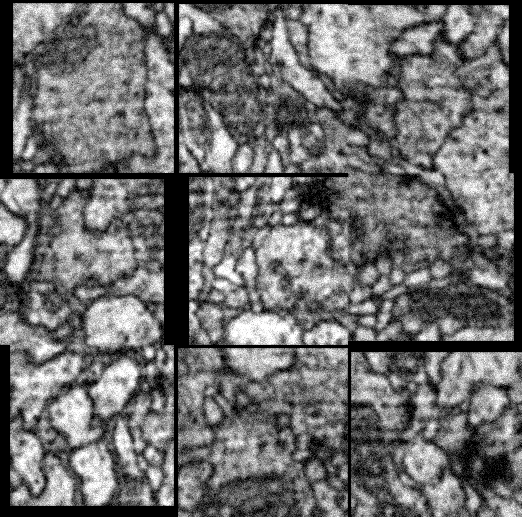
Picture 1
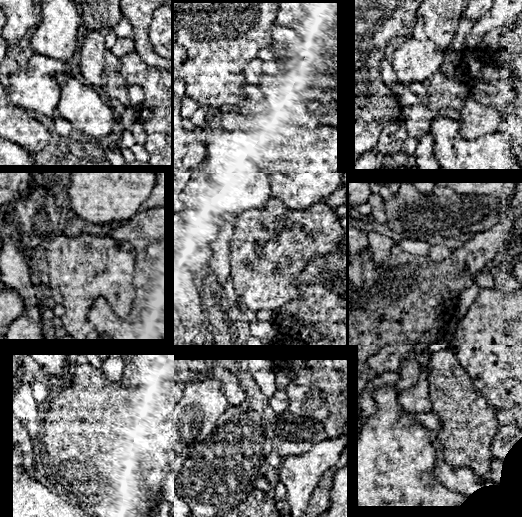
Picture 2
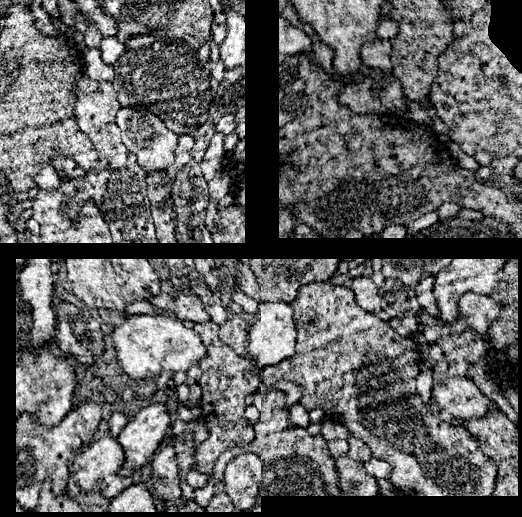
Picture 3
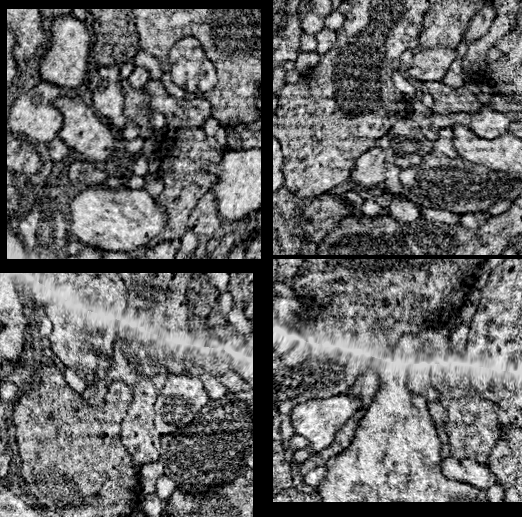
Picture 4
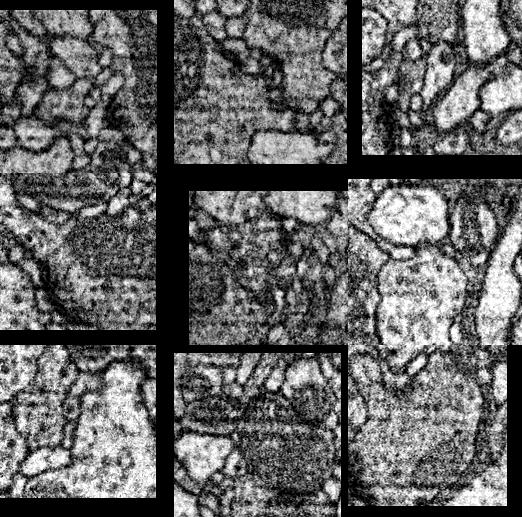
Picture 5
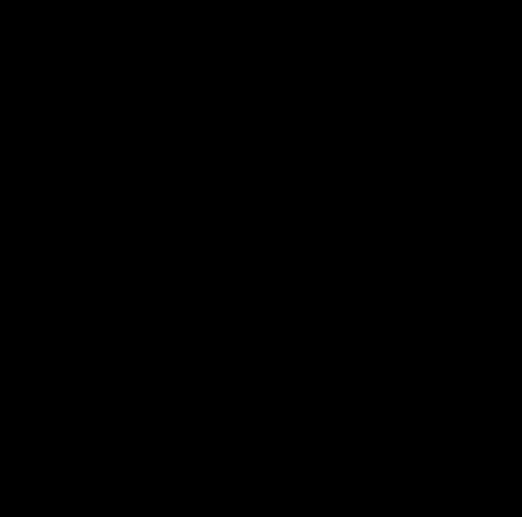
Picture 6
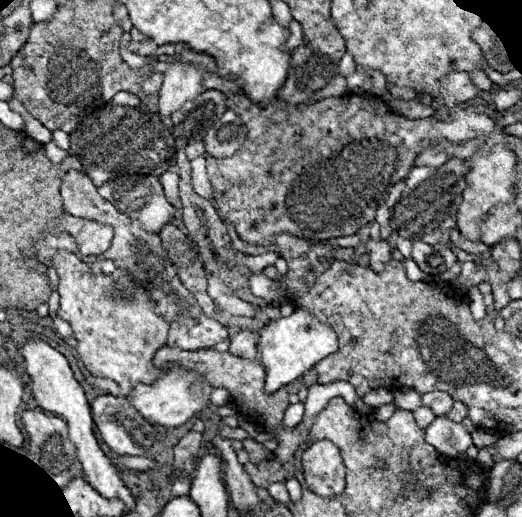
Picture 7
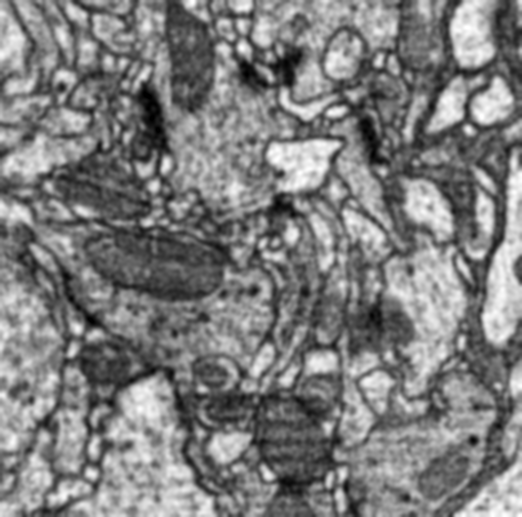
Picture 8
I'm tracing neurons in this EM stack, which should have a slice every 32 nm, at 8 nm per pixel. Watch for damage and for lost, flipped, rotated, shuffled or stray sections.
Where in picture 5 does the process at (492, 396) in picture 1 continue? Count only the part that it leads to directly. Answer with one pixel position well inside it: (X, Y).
(32, 135)

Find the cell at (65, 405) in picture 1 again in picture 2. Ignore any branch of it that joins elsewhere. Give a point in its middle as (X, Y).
(33, 88)

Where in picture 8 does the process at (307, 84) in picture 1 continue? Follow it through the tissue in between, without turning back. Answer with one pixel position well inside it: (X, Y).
(222, 449)

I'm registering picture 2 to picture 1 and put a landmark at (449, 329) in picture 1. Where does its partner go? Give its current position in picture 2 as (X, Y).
(446, 192)

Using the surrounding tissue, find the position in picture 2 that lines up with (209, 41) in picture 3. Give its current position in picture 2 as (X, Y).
(270, 492)

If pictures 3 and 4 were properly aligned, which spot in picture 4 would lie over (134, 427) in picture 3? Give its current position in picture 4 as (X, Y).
(77, 143)

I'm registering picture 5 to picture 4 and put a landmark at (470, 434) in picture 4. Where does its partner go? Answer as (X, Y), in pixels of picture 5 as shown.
(42, 423)

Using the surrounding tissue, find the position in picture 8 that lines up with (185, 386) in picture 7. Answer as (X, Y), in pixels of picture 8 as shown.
(402, 200)

